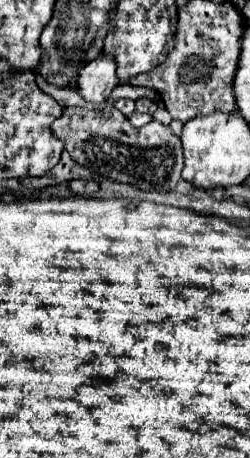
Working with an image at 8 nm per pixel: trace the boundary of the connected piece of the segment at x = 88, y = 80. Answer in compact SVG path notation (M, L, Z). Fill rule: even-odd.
M109 54L97 56L83 68L83 72L79 72L79 94L87 102L103 104L117 84L119 78L115 72L115 60L111 60Z

